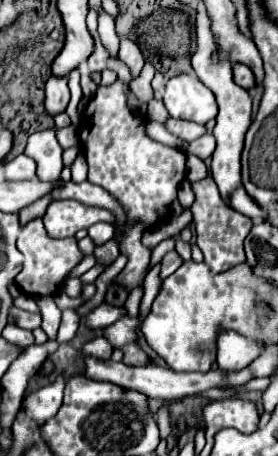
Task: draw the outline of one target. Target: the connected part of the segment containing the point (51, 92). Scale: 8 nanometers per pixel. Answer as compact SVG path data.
M50 76L46 82L46 112L58 114L64 112L70 102L70 88L66 76Z

